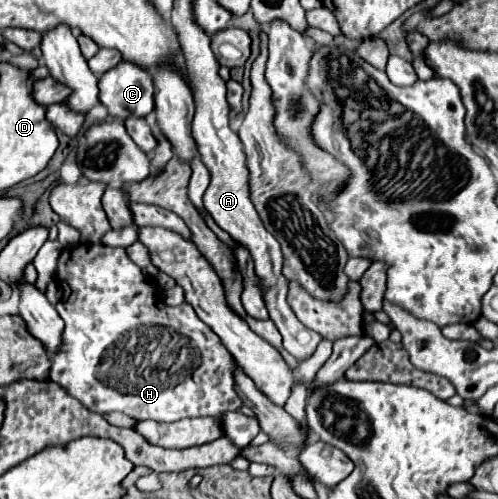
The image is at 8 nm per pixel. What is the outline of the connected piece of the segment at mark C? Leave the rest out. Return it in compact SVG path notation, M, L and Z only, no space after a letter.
M119 62L115 68L107 70L99 80L99 102L109 108L109 114L125 120L129 116L147 116L153 110L153 78L147 70L133 62Z

